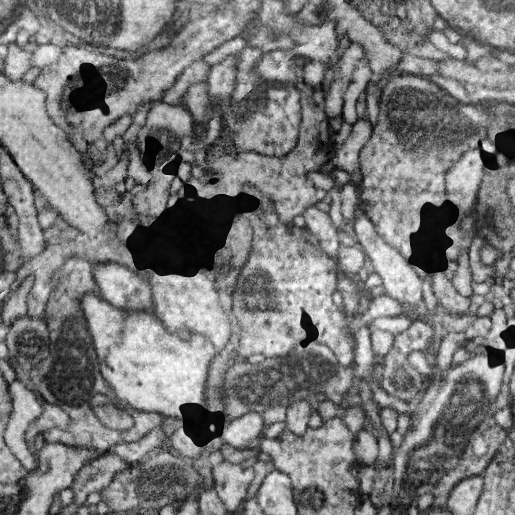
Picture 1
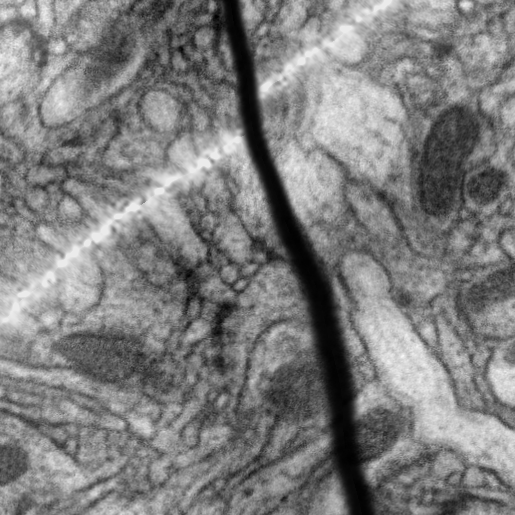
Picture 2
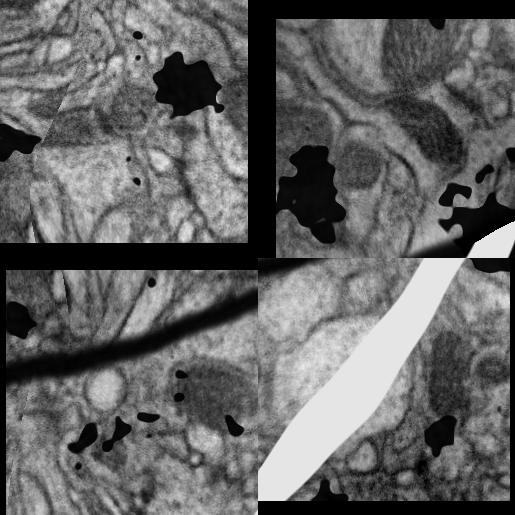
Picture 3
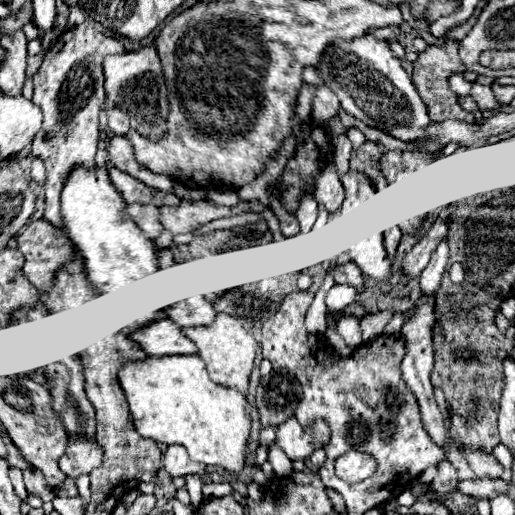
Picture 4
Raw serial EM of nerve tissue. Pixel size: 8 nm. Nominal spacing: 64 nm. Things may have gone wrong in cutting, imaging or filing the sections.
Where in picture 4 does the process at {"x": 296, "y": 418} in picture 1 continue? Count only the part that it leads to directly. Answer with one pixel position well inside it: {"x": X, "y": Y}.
{"x": 295, "y": 442}

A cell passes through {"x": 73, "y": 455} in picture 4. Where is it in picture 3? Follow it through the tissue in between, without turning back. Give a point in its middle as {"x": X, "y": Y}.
{"x": 452, "y": 455}

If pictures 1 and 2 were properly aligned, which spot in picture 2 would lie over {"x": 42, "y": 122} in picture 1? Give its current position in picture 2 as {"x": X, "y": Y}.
{"x": 416, "y": 414}

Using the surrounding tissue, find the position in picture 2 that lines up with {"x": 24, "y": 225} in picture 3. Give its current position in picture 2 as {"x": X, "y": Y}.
{"x": 41, "y": 242}

